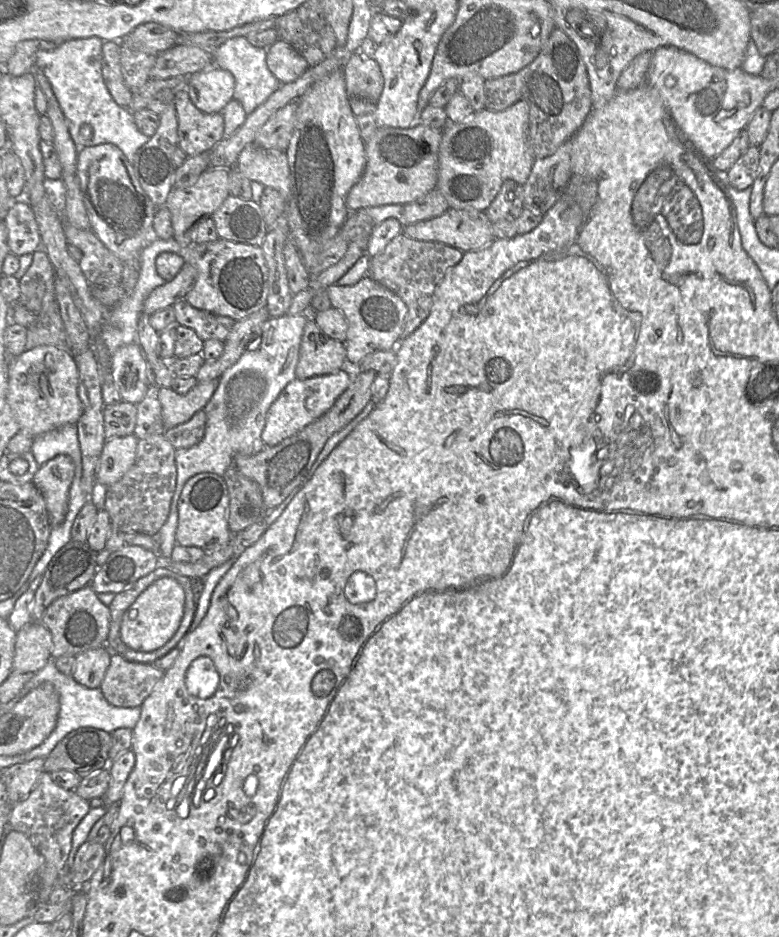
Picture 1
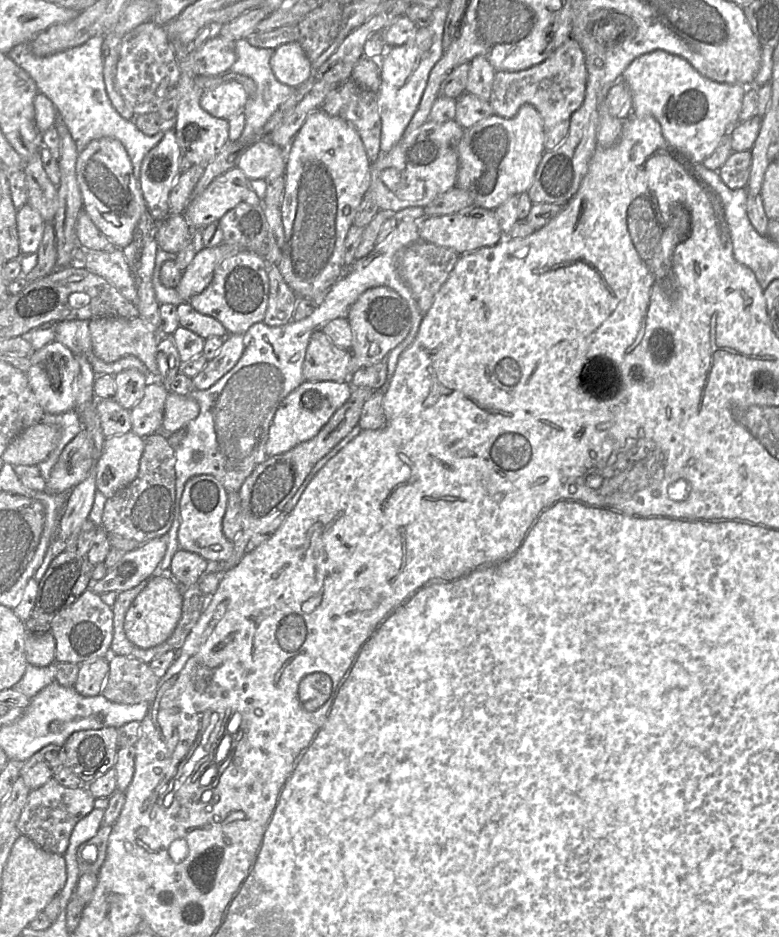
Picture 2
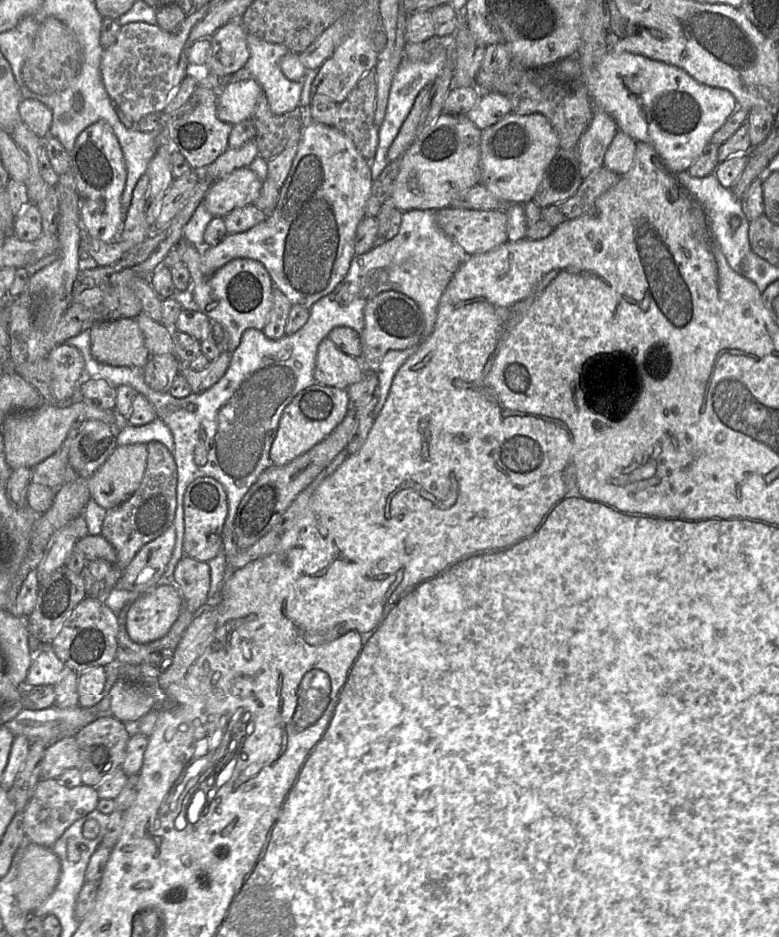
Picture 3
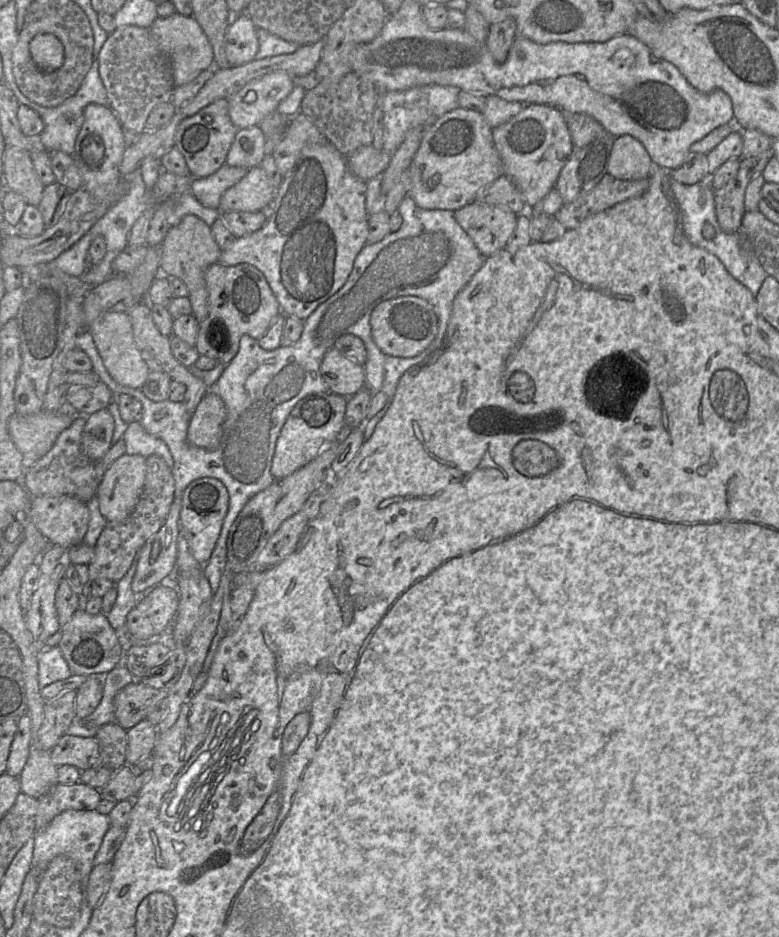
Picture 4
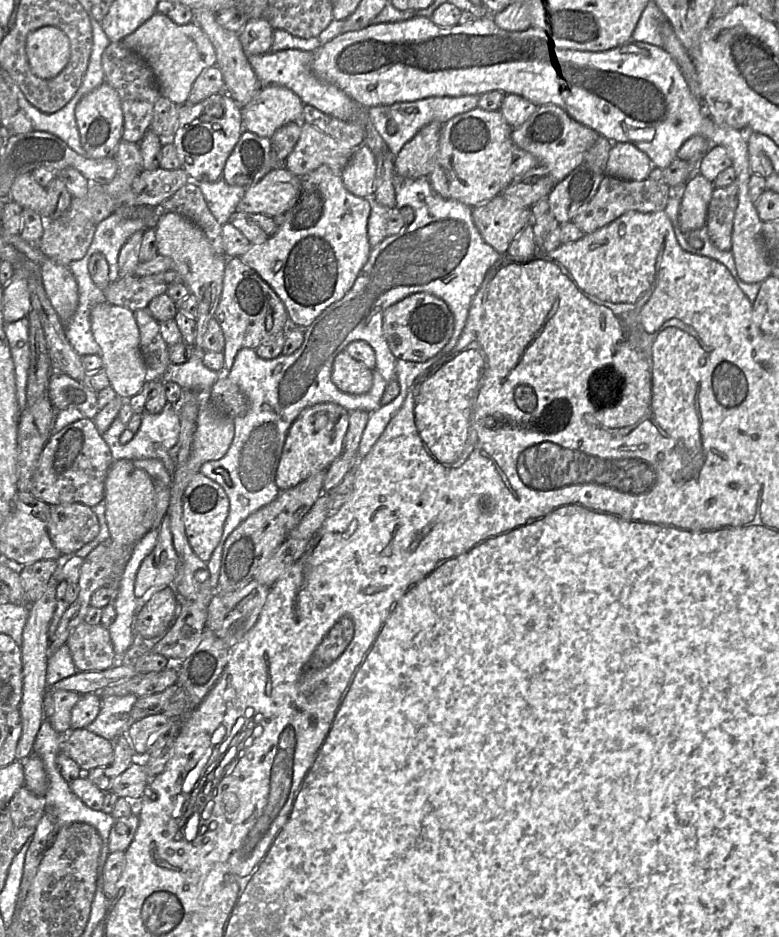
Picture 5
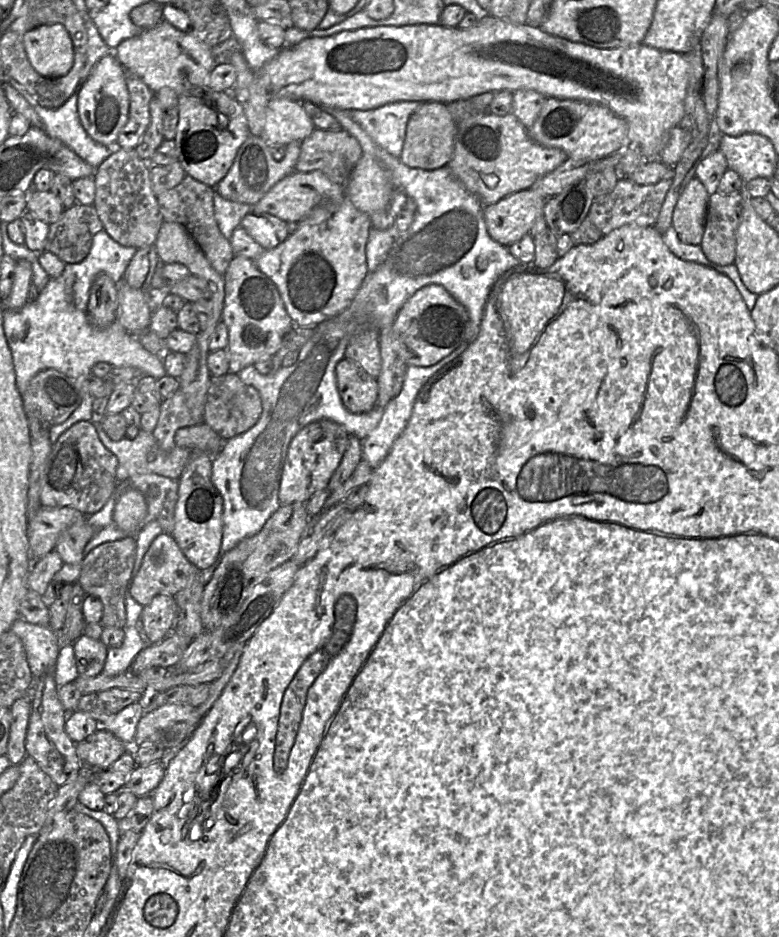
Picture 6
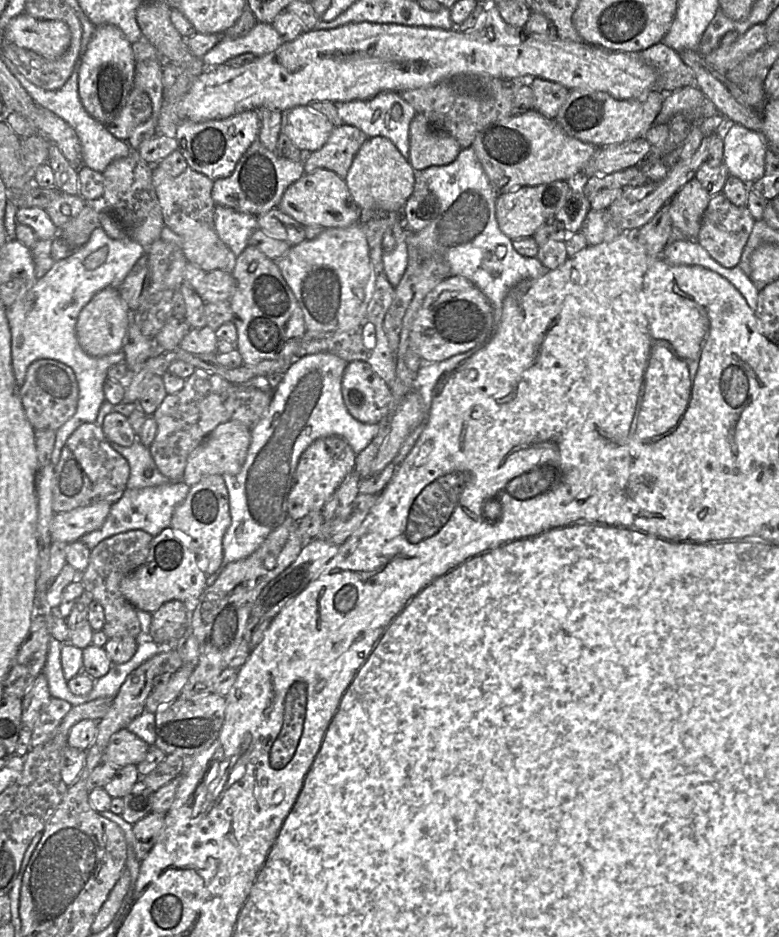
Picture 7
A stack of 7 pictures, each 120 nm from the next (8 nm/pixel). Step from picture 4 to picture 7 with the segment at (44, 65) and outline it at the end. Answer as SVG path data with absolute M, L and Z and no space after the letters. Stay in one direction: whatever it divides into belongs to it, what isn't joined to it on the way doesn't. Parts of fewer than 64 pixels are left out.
M23 12L12 18L3 36L16 46L46 59L57 59L69 48L71 33L61 21L39 20Z

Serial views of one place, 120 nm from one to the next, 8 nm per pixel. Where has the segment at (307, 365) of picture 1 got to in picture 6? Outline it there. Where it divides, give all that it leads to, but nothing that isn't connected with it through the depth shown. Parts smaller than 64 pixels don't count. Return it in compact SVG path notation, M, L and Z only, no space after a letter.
M343 358L335 368L336 386L345 408L354 414L371 411L378 401L378 382L359 364Z

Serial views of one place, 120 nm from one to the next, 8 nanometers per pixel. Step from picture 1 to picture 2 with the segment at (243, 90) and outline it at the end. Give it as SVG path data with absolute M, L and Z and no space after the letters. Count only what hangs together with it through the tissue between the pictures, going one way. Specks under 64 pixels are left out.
M242 38L235 41L235 51L237 59L229 72L237 76L251 78L256 85L254 93L250 95L243 108L245 126L240 138L238 139L239 143L250 145L255 140L261 139L260 137L262 136L265 123L275 113L280 105L294 93L295 89L279 82L275 77L270 66L270 59L274 52L273 49L254 47L246 38Z

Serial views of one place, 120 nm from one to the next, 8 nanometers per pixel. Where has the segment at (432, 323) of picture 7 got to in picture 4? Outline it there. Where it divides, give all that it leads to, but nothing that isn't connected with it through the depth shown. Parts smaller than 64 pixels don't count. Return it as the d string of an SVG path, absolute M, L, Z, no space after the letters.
M401 296L379 303L371 313L373 340L386 356L416 357L427 349L439 329L439 319L432 304L417 296Z

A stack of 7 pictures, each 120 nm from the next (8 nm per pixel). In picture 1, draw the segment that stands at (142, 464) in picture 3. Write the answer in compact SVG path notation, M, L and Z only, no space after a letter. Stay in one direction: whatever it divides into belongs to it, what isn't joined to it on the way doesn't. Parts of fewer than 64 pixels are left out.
M134 434L106 440L96 470L96 482L109 487L121 479L135 461L138 441Z

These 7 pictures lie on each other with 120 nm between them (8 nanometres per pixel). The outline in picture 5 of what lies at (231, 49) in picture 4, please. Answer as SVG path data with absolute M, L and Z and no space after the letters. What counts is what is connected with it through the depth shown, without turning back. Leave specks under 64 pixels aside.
M265 18L248 19L238 33L245 54L256 55L268 52L273 42L273 30Z

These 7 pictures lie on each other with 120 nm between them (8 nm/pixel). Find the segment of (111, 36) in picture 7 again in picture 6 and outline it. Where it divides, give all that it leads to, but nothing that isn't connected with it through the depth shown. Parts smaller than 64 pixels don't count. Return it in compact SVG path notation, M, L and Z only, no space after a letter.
M113 51L94 65L89 77L81 87L77 105L80 121L88 135L105 146L117 145L119 133L128 117L129 92L125 81L124 67Z

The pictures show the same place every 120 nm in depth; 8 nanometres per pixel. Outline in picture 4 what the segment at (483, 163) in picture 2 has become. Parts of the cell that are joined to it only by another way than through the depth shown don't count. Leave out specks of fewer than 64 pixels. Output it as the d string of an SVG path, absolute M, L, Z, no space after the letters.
M525 105L517 116L493 128L492 136L503 163L504 175L520 190L528 208L535 206L555 187L574 150L563 111L549 105Z

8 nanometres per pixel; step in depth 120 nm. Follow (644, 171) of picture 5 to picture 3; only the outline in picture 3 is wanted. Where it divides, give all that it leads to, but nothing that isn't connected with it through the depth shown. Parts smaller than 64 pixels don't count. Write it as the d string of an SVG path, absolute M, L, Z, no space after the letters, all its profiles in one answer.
M618 129L605 152L603 165L619 175L627 173L634 162L636 144L632 137Z

